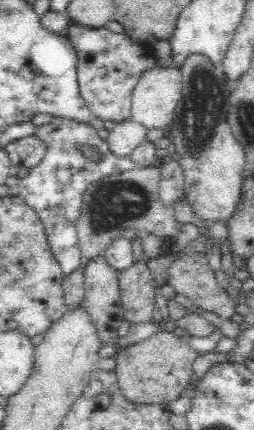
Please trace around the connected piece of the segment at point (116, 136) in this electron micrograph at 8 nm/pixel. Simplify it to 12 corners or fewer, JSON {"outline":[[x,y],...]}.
{"outline":[[116,123],[105,139],[118,158],[130,156],[148,140],[143,124]]}

